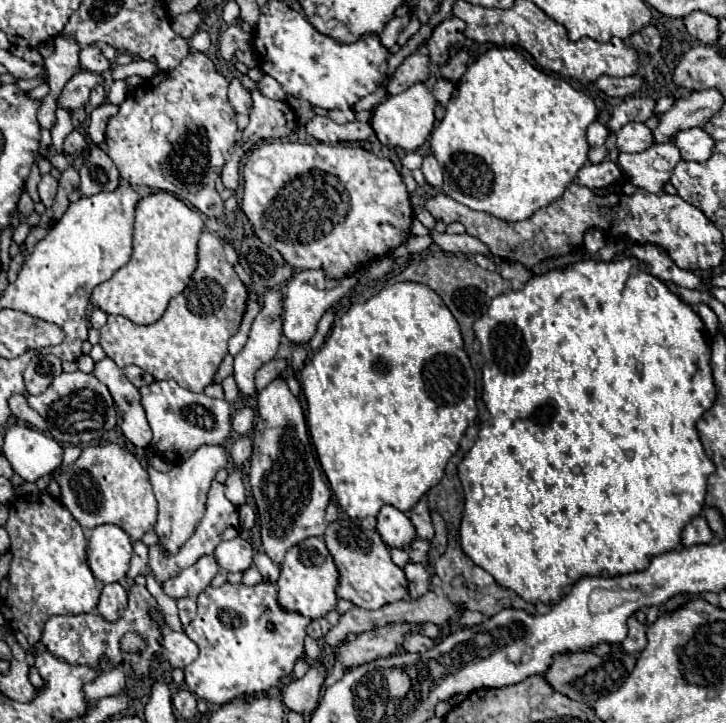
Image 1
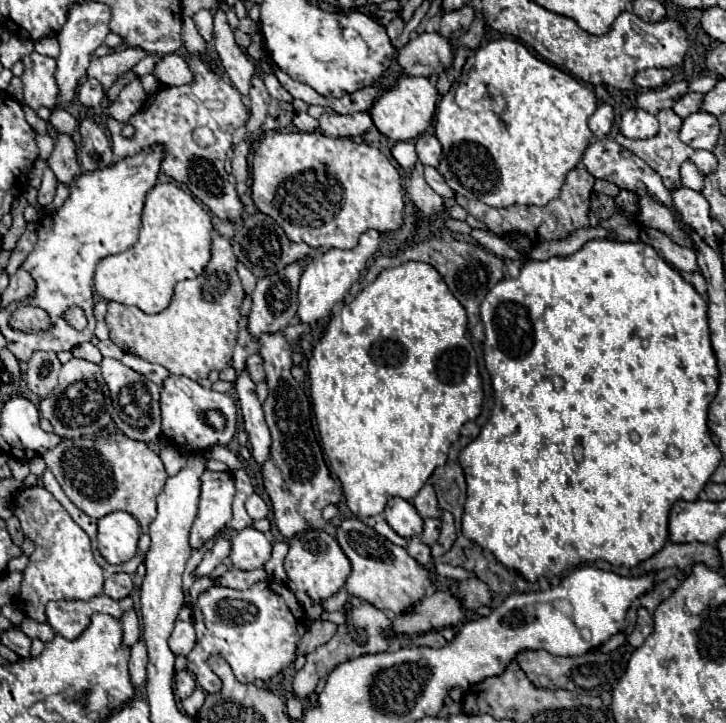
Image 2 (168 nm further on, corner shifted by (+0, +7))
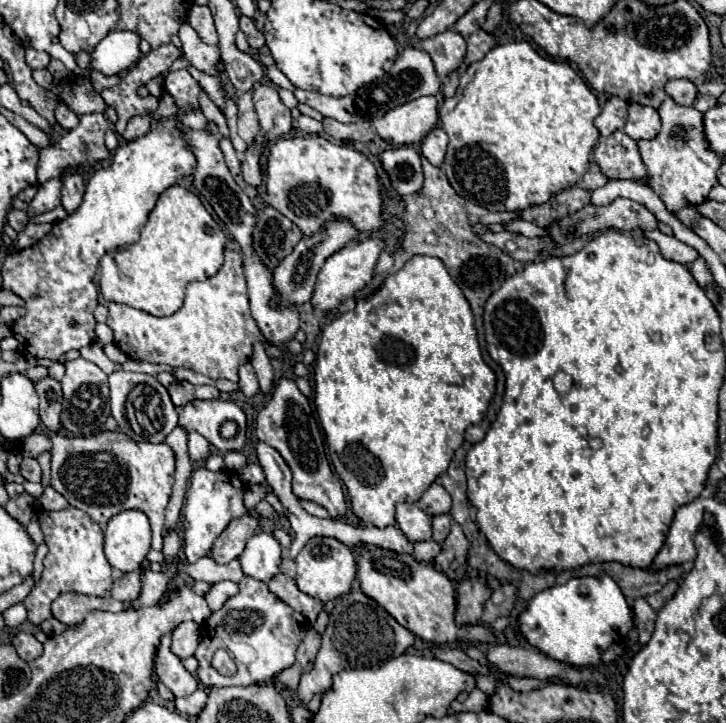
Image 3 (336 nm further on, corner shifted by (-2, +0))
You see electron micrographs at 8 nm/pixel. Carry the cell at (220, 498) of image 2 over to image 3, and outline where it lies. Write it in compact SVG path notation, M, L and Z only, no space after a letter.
M204 466L196 468L190 478L190 490L188 490L188 502L184 508L184 554L188 562L196 562L198 558L206 556L214 544L214 540L222 534L222 530L234 520L246 514L246 508L242 504L244 484L236 472L222 470L222 472L210 472Z

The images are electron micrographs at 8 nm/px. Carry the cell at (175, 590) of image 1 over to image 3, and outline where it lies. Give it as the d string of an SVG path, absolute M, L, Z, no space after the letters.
M244 514L238 520L232 520L228 528L218 536L214 542L214 548L210 552L212 560L218 564L228 564L230 560L238 558L244 550L244 544L250 536L254 536L258 530L258 516Z

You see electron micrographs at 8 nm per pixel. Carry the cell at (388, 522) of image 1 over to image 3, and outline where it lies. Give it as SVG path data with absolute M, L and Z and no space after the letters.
M396 504L396 524L410 542L432 538L432 518L414 504Z

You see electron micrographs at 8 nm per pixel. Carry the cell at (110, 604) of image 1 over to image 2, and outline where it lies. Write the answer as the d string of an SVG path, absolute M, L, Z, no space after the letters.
M114 573L104 581L104 595L112 599L128 597L132 591L134 591L134 581L128 573Z

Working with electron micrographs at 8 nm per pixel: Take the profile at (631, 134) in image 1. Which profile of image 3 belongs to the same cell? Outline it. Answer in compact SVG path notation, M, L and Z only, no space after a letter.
M630 104L628 108L628 122L624 132L632 140L652 140L660 132L660 116L654 108L642 104Z

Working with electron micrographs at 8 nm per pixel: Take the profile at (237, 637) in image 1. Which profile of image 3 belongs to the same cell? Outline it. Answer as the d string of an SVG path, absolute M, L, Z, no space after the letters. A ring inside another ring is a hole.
M242 578L242 588L236 596L232 596L224 606L206 620L204 624L204 636L196 650L198 680L210 688L210 686L252 686L266 680L272 680L282 670L290 668L294 664L294 654L302 638L306 636L308 622L304 616L296 614L286 602L282 602L278 596L274 596L268 586L260 580ZM224 648L232 656L238 672L234 676L222 676L212 666L212 654Z

